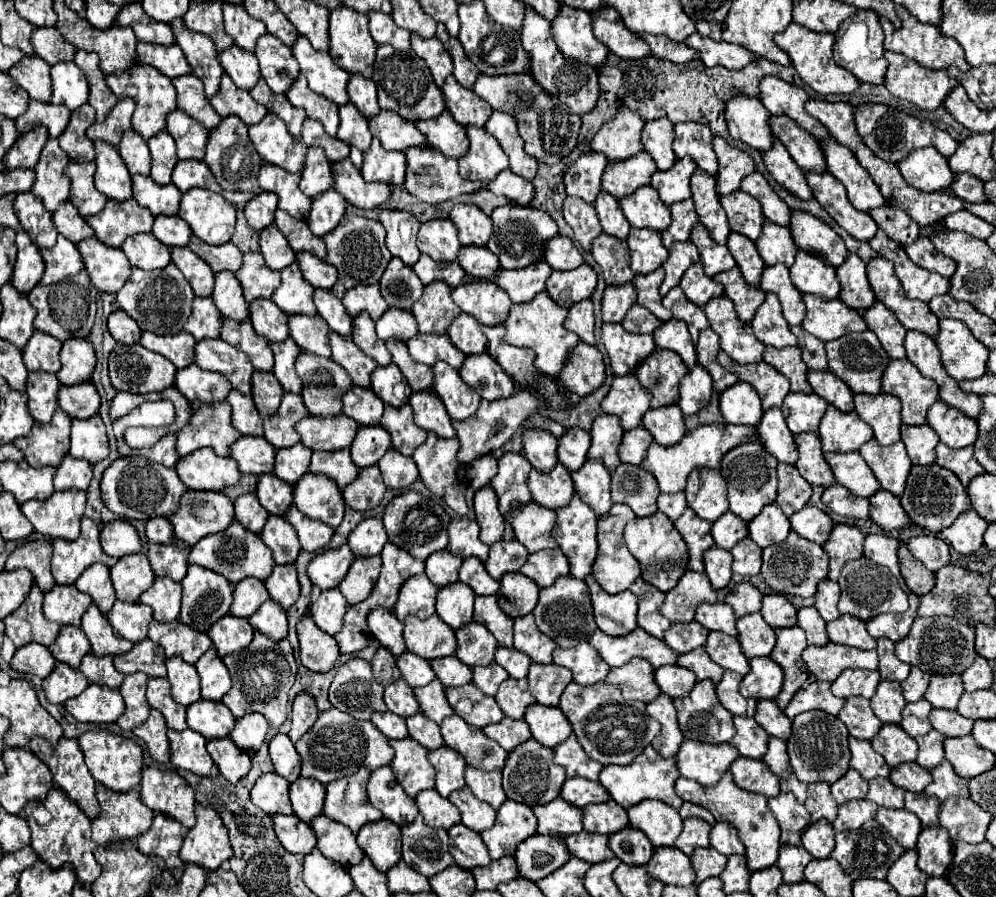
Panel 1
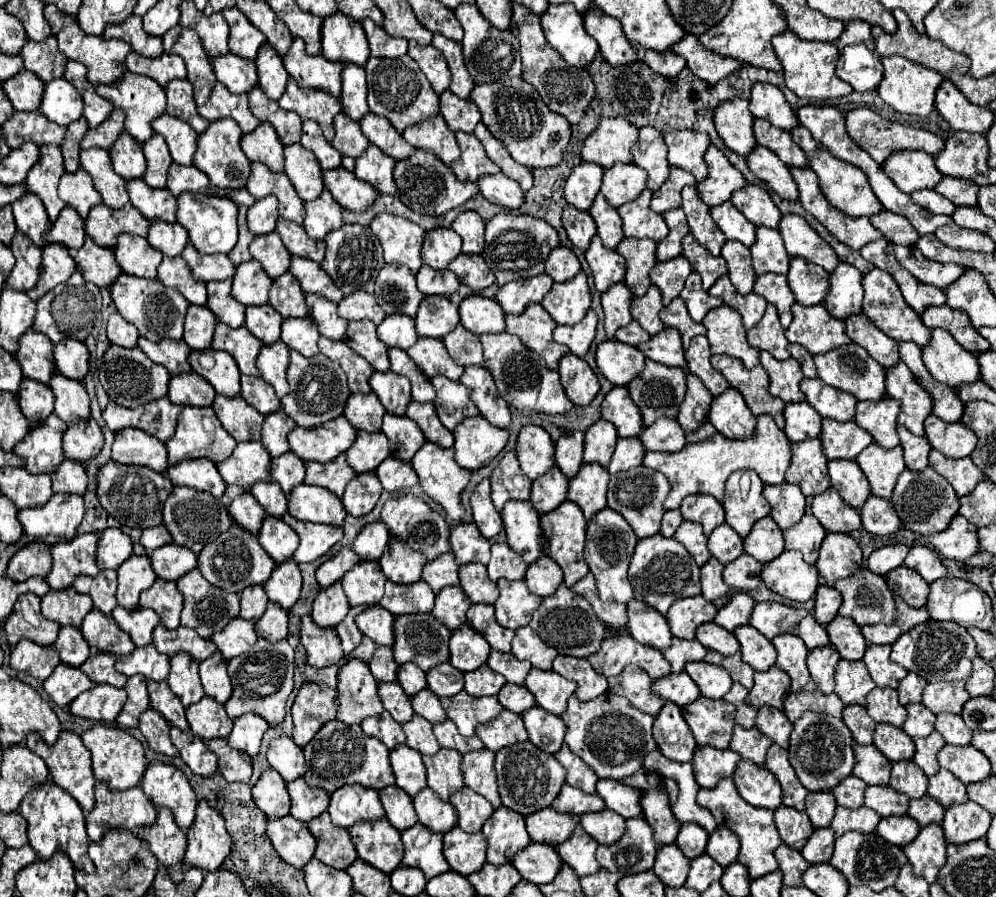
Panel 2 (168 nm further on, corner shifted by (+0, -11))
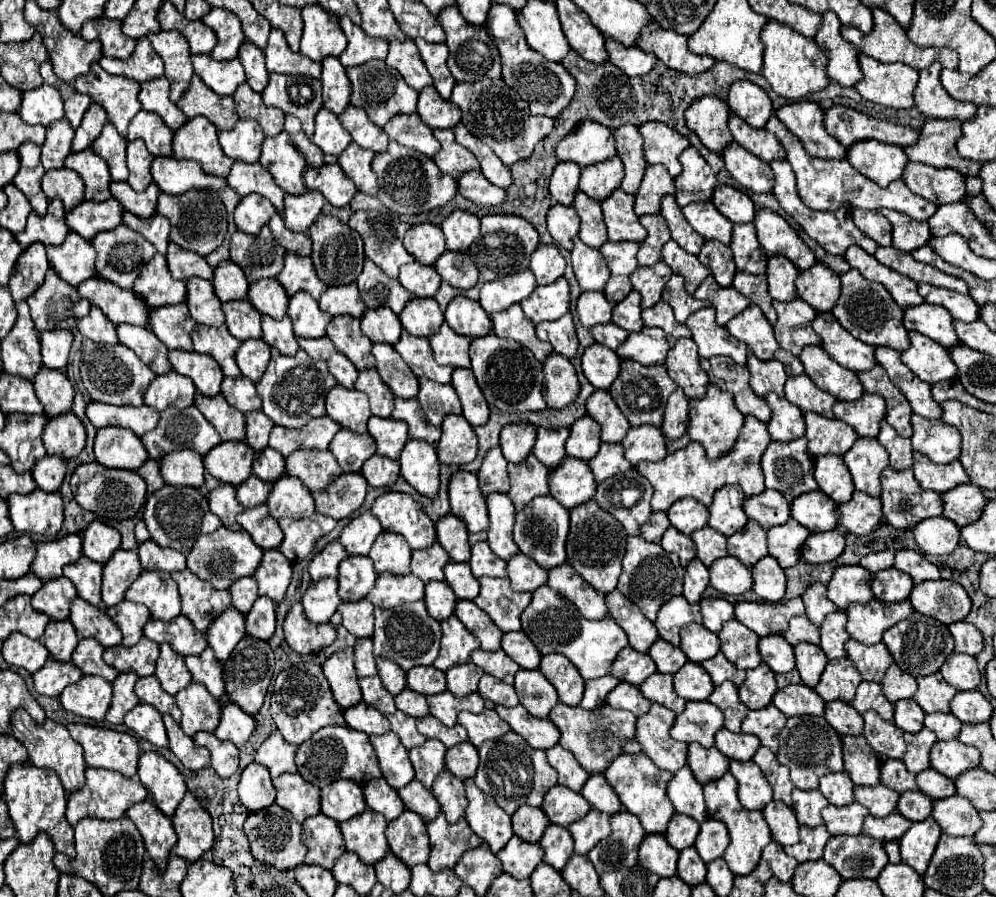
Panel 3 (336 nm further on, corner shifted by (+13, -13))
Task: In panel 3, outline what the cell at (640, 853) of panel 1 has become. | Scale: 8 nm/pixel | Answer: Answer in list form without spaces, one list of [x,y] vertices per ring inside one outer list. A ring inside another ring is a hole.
[[[626,808],[610,818],[610,826],[610,836],[588,852],[588,858],[598,874],[618,868],[632,868],[638,862],[638,846],[646,834],[638,818]]]

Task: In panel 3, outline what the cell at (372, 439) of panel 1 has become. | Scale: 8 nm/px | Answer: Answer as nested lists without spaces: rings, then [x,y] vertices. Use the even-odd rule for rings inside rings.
[[[342,428],[330,442],[330,452],[338,460],[342,472],[360,472],[362,464],[376,452],[376,446],[370,434],[354,434]]]

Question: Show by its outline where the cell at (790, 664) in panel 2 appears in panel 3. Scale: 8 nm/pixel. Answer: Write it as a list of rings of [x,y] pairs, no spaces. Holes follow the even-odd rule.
[[[764,636],[758,642],[758,650],[762,660],[776,674],[784,674],[794,670],[794,650],[782,636]]]

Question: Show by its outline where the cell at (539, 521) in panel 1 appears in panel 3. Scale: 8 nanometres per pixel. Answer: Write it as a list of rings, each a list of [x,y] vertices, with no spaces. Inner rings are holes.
[[[494,492],[486,496],[486,506],[488,506],[488,518],[490,518],[488,544],[498,558],[508,560],[510,554],[518,552],[518,546],[512,540],[514,514],[516,514],[514,504],[510,502],[508,494]]]

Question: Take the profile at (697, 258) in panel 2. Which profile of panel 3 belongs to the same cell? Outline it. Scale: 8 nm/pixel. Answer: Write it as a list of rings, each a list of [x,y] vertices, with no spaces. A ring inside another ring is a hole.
[[[672,240],[664,244],[662,248],[662,260],[672,268],[672,272],[684,276],[688,294],[694,294],[694,290],[704,282],[704,278],[710,274],[710,270],[698,260],[694,254],[686,254],[678,244]]]

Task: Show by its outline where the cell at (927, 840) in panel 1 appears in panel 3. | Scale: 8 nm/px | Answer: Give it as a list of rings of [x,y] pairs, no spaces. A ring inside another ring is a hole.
[[[932,816],[922,822],[912,822],[908,832],[900,840],[902,862],[912,866],[918,874],[924,874],[940,834],[940,826],[934,822]]]

